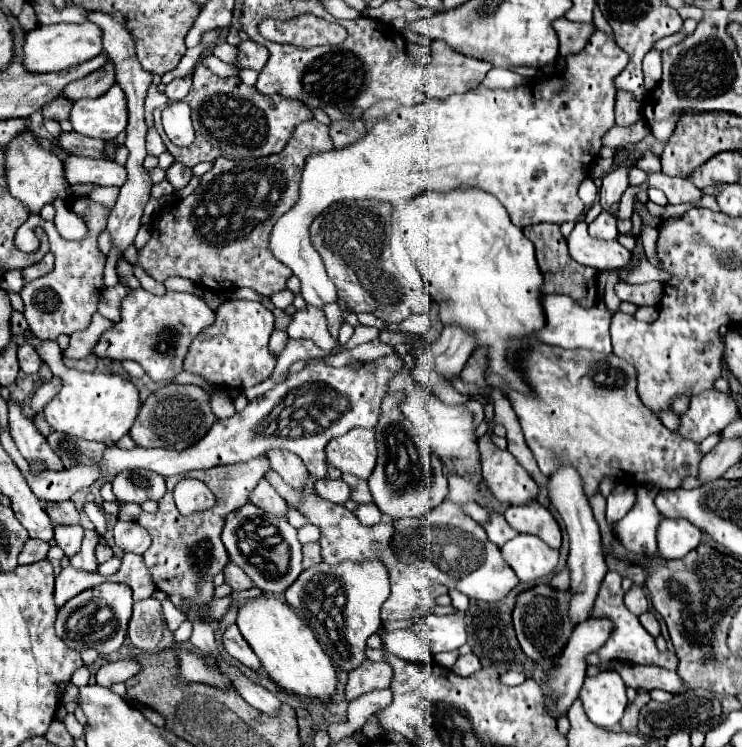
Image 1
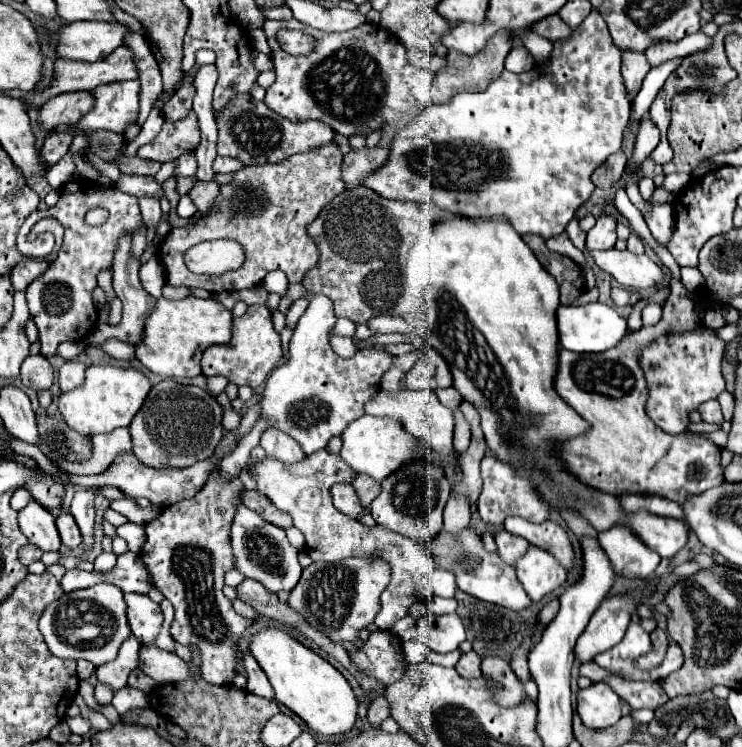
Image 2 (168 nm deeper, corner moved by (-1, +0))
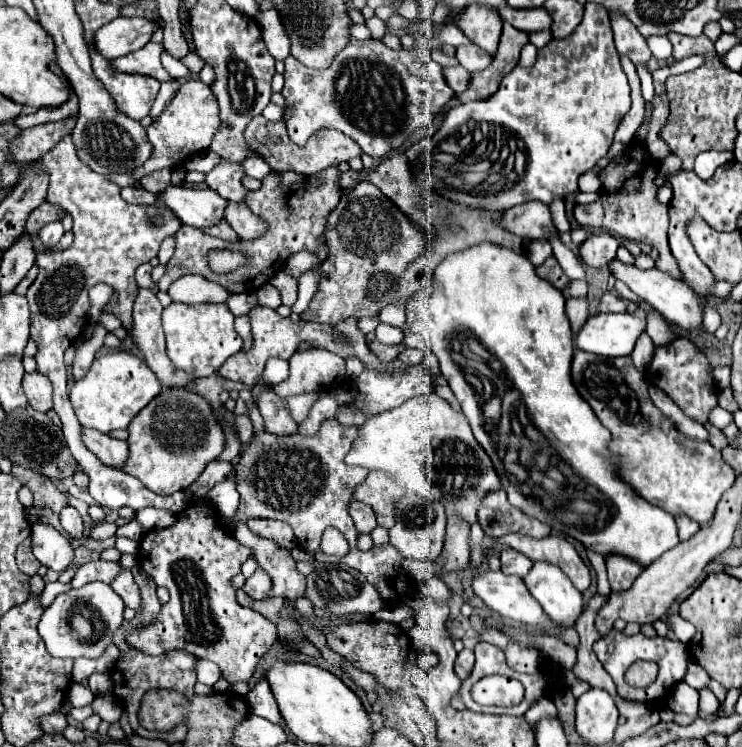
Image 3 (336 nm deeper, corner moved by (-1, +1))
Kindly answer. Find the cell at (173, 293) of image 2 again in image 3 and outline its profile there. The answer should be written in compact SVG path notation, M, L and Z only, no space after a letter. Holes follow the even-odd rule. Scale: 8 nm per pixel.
M181 276L169 286L169 296L173 302L199 304L199 302L225 302L229 292L201 276Z

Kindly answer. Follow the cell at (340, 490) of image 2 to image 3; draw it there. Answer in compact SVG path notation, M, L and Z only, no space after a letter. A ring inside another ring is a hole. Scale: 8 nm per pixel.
M351 500L349 504L349 514L357 526L357 530L363 534L363 532L371 532L375 528L375 514L373 514L373 508L359 502L359 500Z

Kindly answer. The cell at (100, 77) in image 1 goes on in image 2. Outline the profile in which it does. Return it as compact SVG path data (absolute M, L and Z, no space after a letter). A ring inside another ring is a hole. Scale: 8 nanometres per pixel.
M87 91L61 93L51 97L39 111L39 123L47 133L53 133L69 123L75 125L93 107L93 95Z

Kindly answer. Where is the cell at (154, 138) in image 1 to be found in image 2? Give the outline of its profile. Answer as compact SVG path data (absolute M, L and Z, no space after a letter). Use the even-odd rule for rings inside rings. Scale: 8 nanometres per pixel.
M189 111L185 119L179 121L165 121L163 131L147 145L139 147L139 157L141 159L151 159L159 163L167 163L171 159L181 157L183 153L195 151L199 145L199 119L195 111Z

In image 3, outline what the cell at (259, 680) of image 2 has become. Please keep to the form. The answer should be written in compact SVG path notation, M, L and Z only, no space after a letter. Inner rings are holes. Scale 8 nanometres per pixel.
M261 678L251 688L251 692L247 694L247 702L251 706L251 714L257 714L261 718L269 718L269 722L281 722L277 702L275 702L271 686L269 686L269 682L265 678Z

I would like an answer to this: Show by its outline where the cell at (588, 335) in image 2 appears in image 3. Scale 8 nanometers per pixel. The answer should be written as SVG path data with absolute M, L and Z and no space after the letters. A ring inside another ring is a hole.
M629 312L593 314L575 334L575 346L609 358L627 356L633 352L641 332L645 332L645 320L639 320Z

